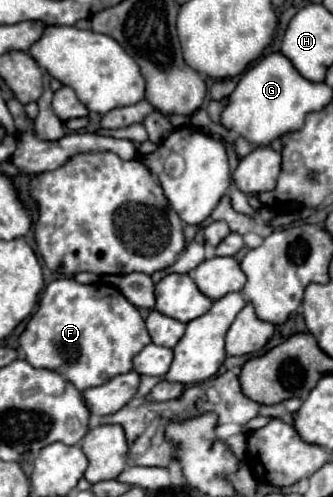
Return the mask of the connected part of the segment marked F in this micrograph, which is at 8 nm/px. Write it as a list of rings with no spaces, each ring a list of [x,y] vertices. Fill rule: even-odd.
[[[60,278],[46,286],[40,306],[18,342],[22,356],[34,368],[54,370],[82,392],[130,372],[132,358],[152,340],[138,308],[118,288],[102,282],[80,284],[74,278]]]

